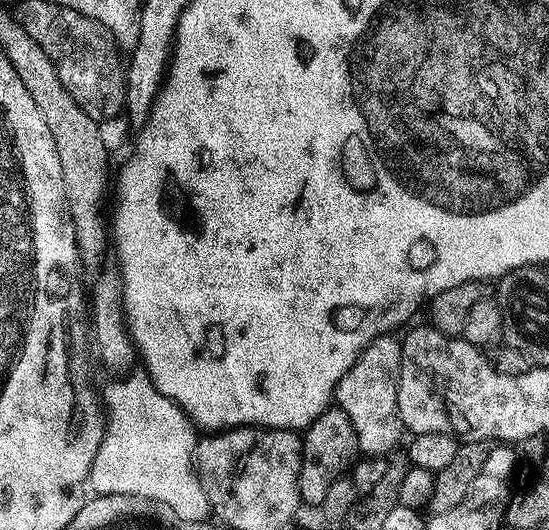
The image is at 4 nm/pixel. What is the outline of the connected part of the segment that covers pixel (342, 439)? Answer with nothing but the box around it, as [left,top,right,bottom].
[299,405,359,508]

